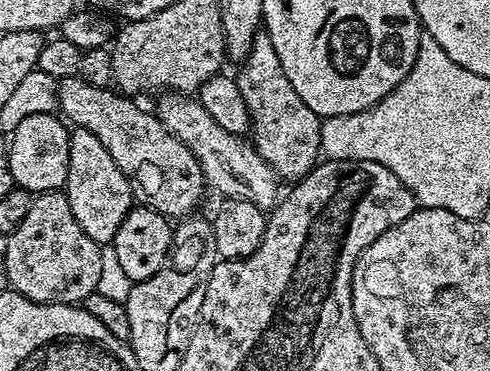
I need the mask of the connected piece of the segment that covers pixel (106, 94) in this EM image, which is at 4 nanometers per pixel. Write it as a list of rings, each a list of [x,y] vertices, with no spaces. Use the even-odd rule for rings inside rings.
[[[80,75],[67,76],[58,84],[58,108],[63,119],[76,128],[90,130],[106,146],[118,170],[134,185],[139,203],[169,218],[187,218],[199,209],[196,207],[206,193],[202,166],[192,151],[162,126],[155,111],[147,112],[136,103],[119,90],[92,86]]]

